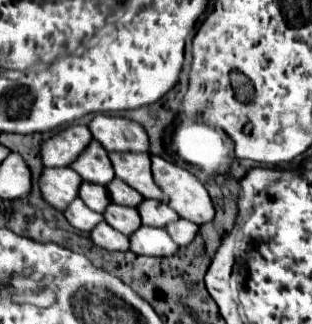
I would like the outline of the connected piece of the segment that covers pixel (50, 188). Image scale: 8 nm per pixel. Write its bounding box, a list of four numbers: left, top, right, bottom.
[39,167,81,211]

